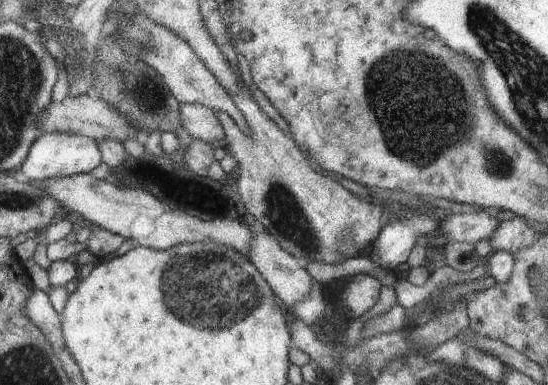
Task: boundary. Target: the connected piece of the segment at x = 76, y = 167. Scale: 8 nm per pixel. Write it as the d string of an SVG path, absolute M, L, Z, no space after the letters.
M44 133L32 143L19 170L21 179L36 184L46 179L90 173L101 162L103 158L99 144L93 138L68 133Z

